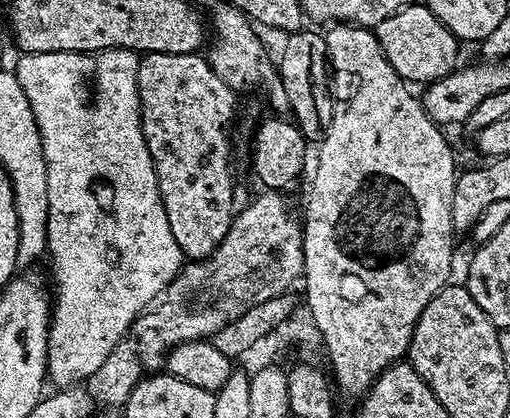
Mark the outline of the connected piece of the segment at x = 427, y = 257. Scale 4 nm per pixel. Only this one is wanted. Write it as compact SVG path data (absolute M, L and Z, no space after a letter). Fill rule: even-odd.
M333 23L324 30L325 47L328 56L337 65L353 72L353 94L345 105L345 110L334 112L333 122L325 132L325 140L320 142L317 153L317 170L313 173L313 186L309 189L309 202L305 205L303 213L303 228L305 230L305 272L303 286L305 285L305 301L307 310L314 317L318 330L321 332L320 344L325 344L329 352L329 365L331 381L336 392L345 397L364 398L371 386L377 382L377 376L384 369L396 365L408 354L409 344L413 338L413 329L417 326L419 315L423 315L423 307L431 303L431 299L440 289L450 284L449 272L453 269L453 237L455 230L451 219L451 207L455 195L455 183L459 176L459 168L453 162L453 149L444 137L442 130L425 113L420 100L415 96L404 77L400 77L391 67L391 63L383 55L381 44L377 41L376 32L372 28L348 23Z

